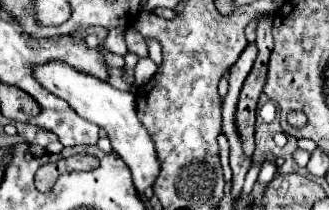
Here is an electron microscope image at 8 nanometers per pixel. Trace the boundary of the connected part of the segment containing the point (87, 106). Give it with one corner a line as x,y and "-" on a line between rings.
47,61
43,65
41,63
31,65
31,75
47,91
65,99
85,121
91,121
107,131
113,151
131,169
135,189
139,193
143,193
149,185
155,183
155,179
159,175
159,161
157,161
155,145
153,145
151,137
147,135
145,127
139,123
139,119
135,115
135,95
133,93
119,91
119,89
111,87
107,81
99,81
97,77
91,77
89,73
79,73
77,69
71,69
71,65
63,65
63,61

